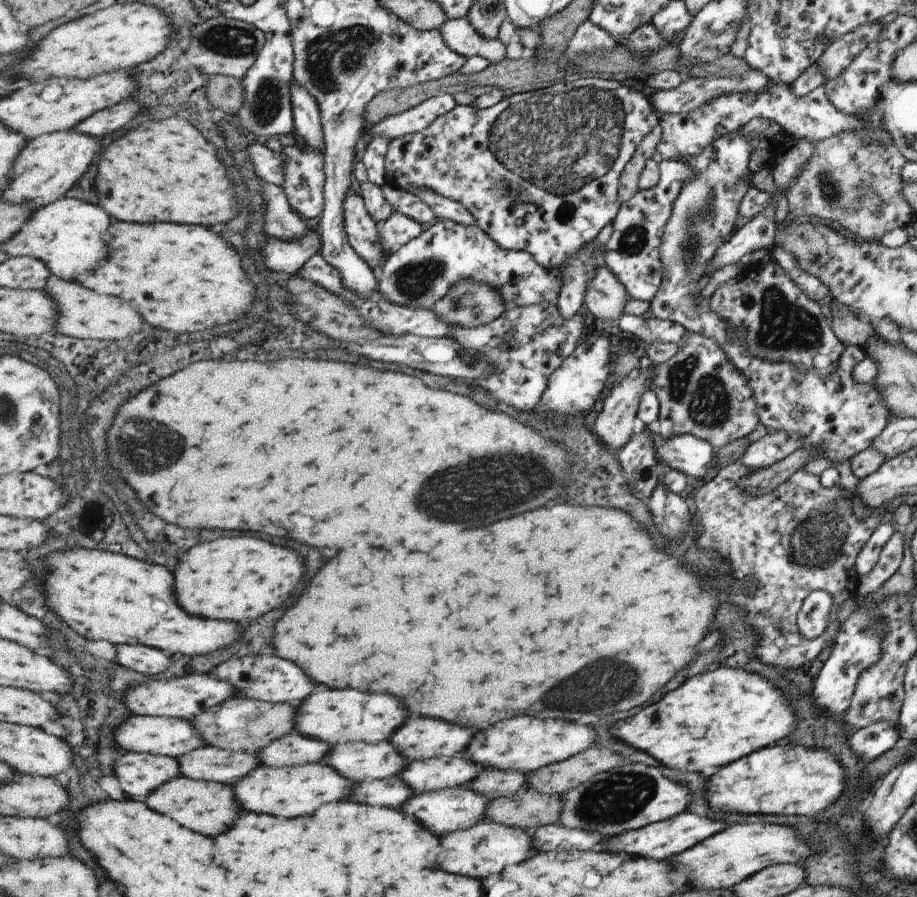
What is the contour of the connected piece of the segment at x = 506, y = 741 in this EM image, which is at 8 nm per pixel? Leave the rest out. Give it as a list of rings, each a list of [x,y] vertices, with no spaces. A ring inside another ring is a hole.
[[[515,716],[515,718],[492,724],[483,730],[476,730],[472,743],[461,754],[467,760],[485,769],[521,771],[529,774],[595,747],[595,742],[597,742],[597,734],[590,725],[579,725],[577,722],[565,719]]]

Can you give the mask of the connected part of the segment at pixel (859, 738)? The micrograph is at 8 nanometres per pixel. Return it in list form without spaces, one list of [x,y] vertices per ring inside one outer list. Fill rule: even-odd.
[[[879,721],[850,733],[850,737],[846,741],[849,750],[856,758],[866,763],[891,747],[897,746],[897,740],[898,734],[895,726]]]

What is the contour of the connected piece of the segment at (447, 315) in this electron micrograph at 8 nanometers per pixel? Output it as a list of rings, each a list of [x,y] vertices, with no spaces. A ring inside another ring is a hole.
[[[463,279],[434,306],[434,311],[452,327],[472,329],[499,319],[506,306],[498,289],[473,279]]]

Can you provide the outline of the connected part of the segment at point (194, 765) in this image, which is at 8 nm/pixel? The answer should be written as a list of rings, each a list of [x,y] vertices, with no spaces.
[[[207,744],[177,758],[181,775],[230,785],[262,764],[257,753],[228,751]]]

